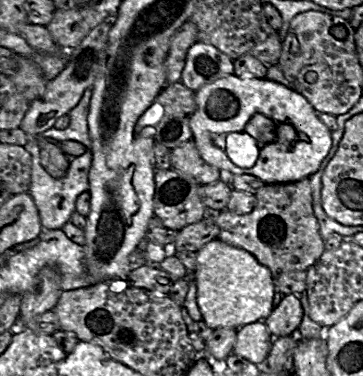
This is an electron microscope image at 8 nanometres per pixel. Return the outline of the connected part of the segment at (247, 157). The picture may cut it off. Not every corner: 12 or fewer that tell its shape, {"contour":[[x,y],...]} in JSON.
{"contour":[[245,132],[229,133],[225,151],[236,166],[251,168],[260,143]]}

